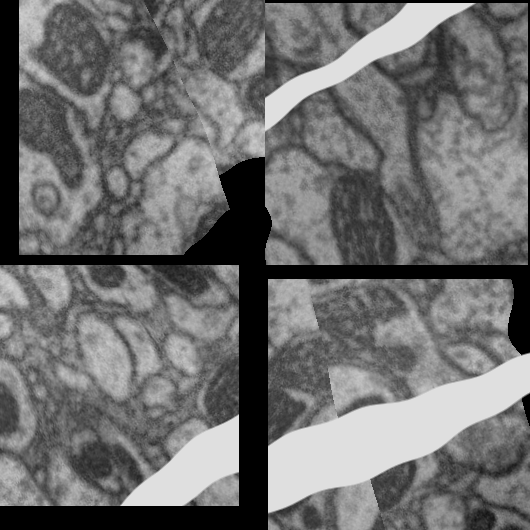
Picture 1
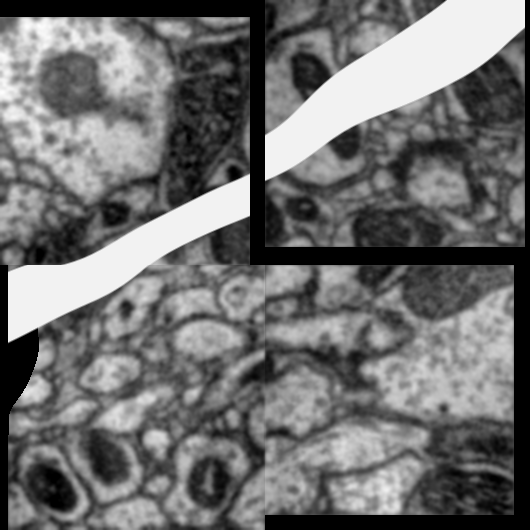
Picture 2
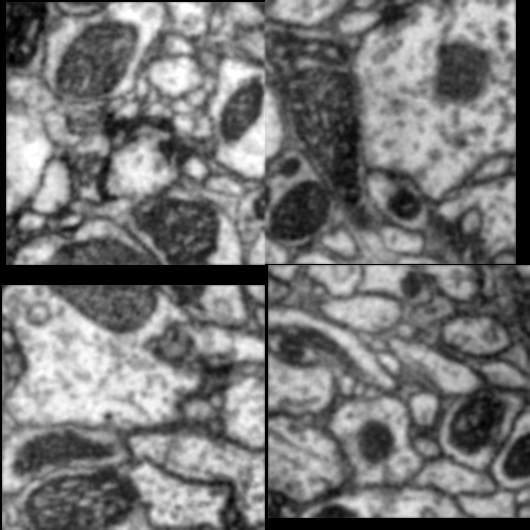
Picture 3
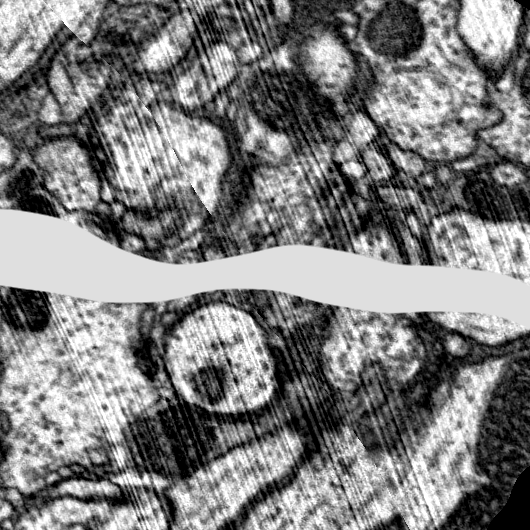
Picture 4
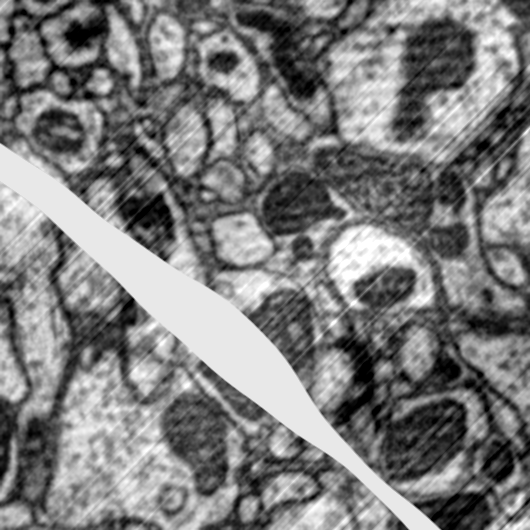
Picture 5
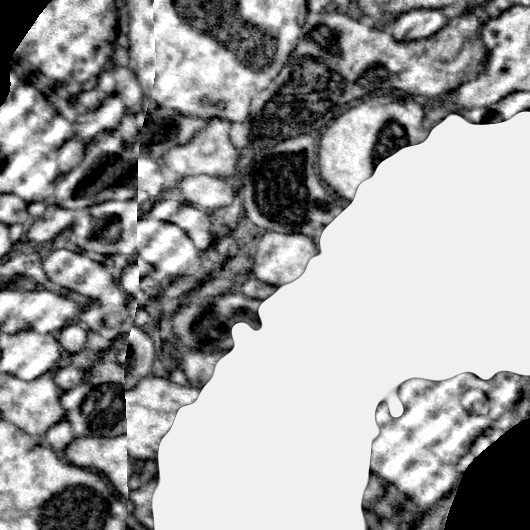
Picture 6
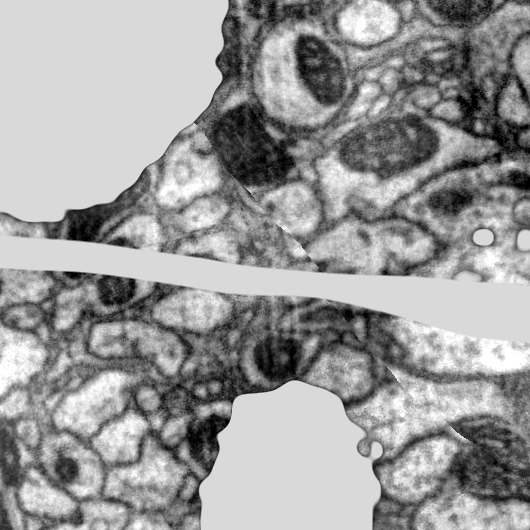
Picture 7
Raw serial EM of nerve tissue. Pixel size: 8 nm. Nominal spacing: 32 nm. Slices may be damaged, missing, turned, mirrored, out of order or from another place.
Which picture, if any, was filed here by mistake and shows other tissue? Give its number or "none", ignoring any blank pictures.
4

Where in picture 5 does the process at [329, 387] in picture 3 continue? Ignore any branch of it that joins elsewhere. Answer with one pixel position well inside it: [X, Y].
[88, 284]

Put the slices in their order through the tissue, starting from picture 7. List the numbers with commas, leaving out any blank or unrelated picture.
7, 6, 1, 5, 2, 3

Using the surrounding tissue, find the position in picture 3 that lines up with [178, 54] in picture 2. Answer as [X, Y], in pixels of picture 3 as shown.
[350, 47]

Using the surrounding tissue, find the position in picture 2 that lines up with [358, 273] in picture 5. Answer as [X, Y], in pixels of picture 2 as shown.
[326, 156]

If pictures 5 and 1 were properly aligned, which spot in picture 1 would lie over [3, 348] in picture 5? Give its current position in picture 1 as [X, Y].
[337, 123]

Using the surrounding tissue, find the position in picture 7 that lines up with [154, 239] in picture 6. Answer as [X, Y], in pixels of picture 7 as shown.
[185, 309]

